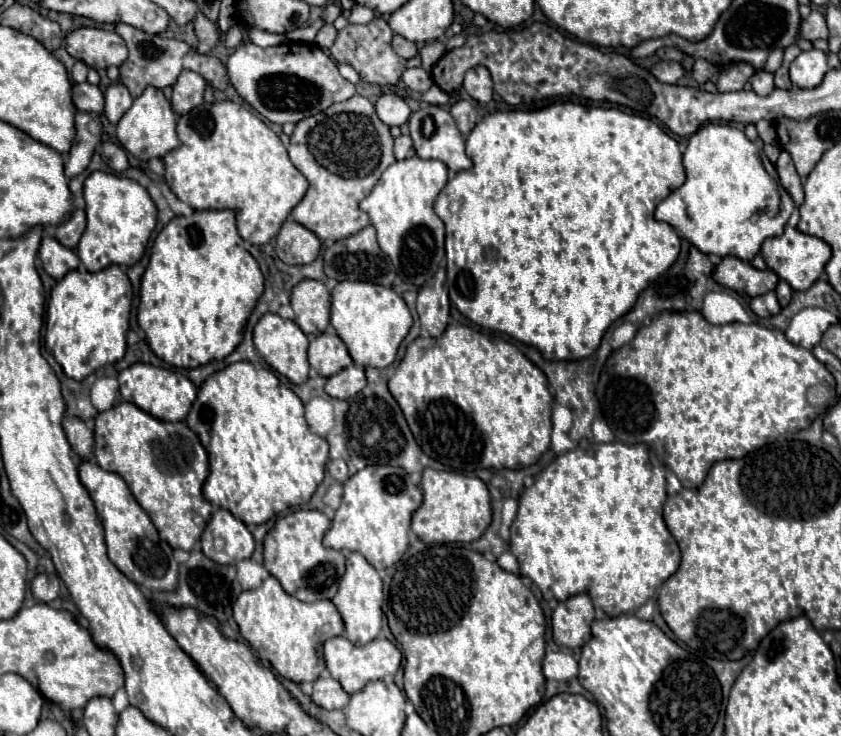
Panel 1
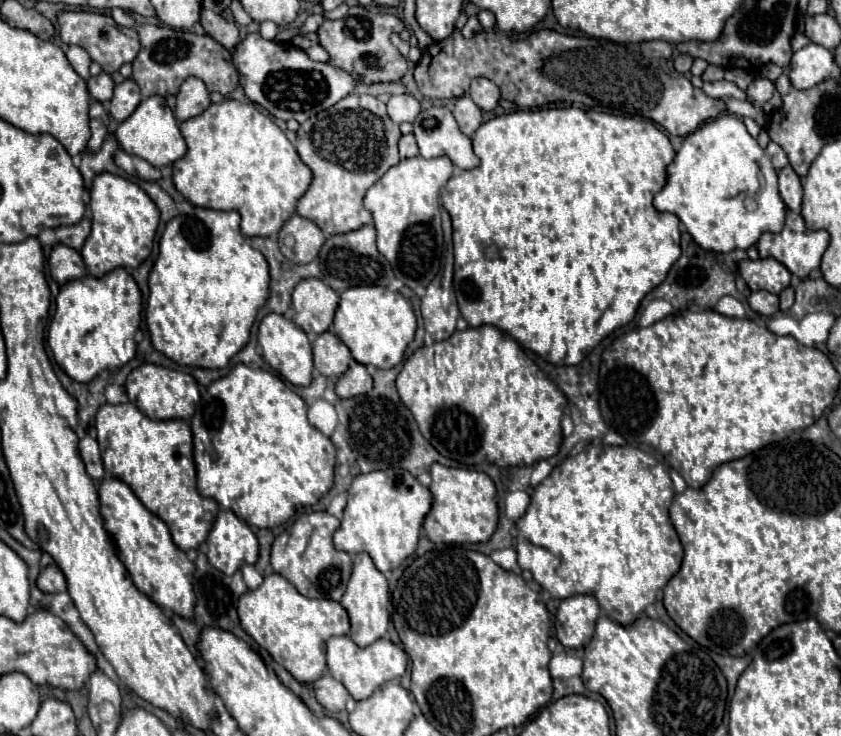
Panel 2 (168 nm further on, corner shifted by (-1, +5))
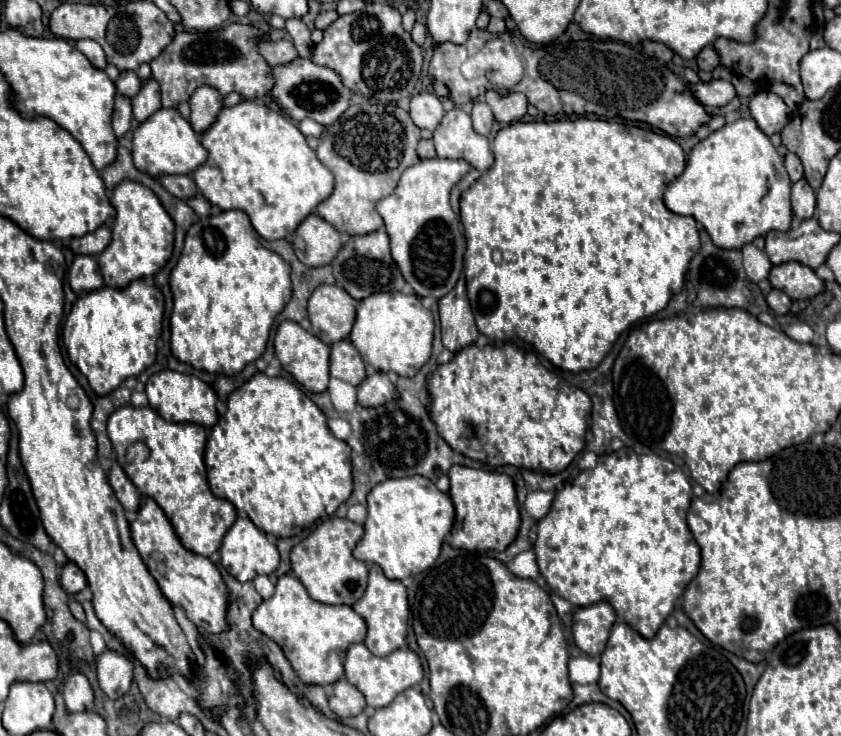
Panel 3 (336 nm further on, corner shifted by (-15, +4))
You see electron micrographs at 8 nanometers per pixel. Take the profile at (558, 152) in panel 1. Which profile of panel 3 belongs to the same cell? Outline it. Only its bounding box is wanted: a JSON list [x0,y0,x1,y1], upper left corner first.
[460,118,700,372]

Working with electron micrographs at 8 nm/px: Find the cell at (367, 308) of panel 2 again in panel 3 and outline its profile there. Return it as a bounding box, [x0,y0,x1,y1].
[350,292,434,376]

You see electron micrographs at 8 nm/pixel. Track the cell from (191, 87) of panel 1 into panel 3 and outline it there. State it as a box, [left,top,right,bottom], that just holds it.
[190,86,224,136]

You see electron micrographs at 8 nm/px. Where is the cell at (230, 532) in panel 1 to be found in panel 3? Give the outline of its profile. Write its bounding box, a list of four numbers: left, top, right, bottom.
[220,518,280,582]

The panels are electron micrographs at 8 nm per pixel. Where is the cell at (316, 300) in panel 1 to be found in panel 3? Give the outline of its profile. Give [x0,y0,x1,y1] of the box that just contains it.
[308,284,356,346]

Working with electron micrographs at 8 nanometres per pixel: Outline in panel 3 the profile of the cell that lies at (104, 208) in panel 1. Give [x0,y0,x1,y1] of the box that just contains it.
[100,180,174,288]

